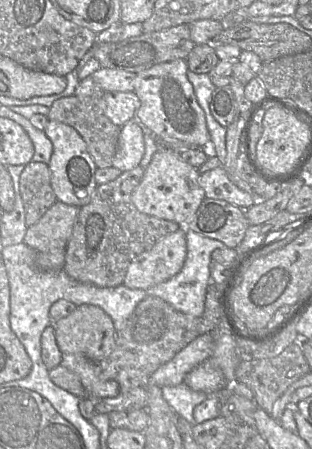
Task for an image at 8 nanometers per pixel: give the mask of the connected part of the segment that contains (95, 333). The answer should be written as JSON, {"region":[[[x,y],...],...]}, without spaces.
{"region":[[[77,305],[68,316],[53,321],[51,325],[54,328],[56,342],[62,354],[78,354],[93,362],[99,362],[114,349],[116,330],[113,321],[103,309],[96,305]]]}

